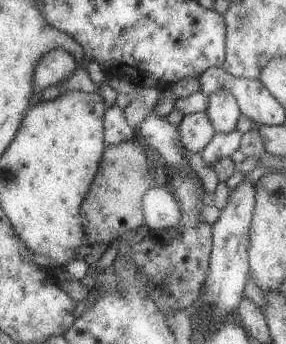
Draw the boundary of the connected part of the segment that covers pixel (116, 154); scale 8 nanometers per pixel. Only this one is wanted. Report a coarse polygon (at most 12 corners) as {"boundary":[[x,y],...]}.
{"boundary":[[139,138],[104,145],[80,204],[85,244],[144,224],[156,183]]}

